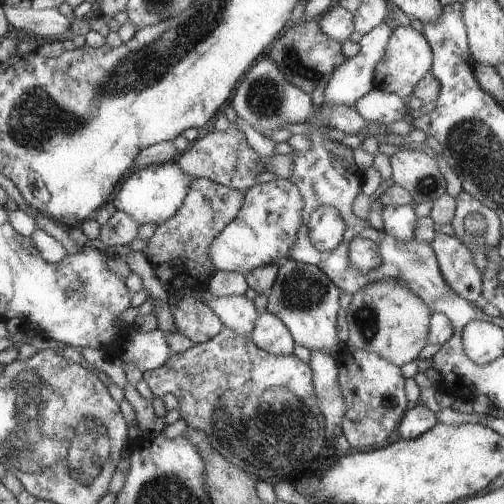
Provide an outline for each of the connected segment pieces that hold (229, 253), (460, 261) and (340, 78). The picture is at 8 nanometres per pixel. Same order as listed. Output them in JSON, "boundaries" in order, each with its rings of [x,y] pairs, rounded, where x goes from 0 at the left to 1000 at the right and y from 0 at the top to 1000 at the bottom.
{"boundaries":[[[[571,355],[508,363],[482,397],[468,433],[423,476],[419,518],[437,538],[460,538],[488,548],[522,528],[558,530],[577,512],[601,431],[605,401],[597,377]]],[[[867,462],[855,490],[895,573],[929,599],[944,601],[954,589],[958,548],[940,522],[937,498],[901,466]]],[[[768,36],[766,42],[724,67],[714,83],[714,103],[698,115],[687,117],[675,131],[663,137],[655,159],[645,175],[645,200],[657,208],[690,208],[700,212],[708,198],[714,198],[728,183],[742,177],[742,137],[758,119],[760,107],[766,103],[774,73],[782,58],[790,56],[782,42]]]]}

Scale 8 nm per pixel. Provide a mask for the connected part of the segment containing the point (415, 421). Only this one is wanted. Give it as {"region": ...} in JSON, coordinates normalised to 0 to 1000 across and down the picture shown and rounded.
{"region":[[[815,802],[802,815],[796,835],[790,839],[790,869],[798,873],[821,873],[847,853],[853,853],[865,839],[865,819],[843,804]]]}

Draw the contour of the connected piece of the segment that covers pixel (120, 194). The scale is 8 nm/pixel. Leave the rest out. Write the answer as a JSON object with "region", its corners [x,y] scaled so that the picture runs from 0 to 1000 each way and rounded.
{"region":[[[349,317],[298,327],[288,335],[256,341],[234,367],[218,399],[232,419],[260,429],[278,448],[284,444],[319,446],[353,421],[365,401],[365,391],[373,385],[383,353],[381,347],[367,343]]]}

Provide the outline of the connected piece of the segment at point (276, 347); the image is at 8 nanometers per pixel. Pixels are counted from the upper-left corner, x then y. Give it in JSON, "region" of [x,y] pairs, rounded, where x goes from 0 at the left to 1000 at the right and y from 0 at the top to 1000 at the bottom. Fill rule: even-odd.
{"region":[[[530,615],[514,621],[498,663],[498,677],[542,704],[583,704],[585,679],[567,645]]]}

